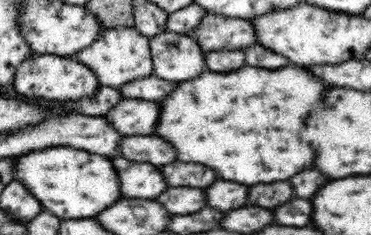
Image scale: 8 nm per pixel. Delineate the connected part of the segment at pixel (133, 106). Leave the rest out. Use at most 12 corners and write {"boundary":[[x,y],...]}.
{"boundary":[[123,99],[105,115],[127,137],[153,135],[161,103]]}

